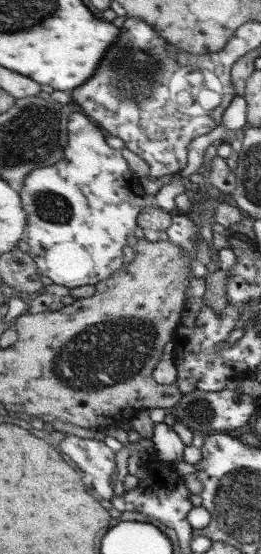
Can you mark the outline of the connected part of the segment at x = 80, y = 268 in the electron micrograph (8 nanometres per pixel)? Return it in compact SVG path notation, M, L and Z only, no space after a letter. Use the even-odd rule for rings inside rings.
M76 111L71 115L70 122L70 145L66 149L66 157L64 161L52 165L52 167L40 167L36 171L33 171L28 177L26 177L26 187L22 189L24 191L24 207L27 209L28 217L31 220L31 227L29 227L29 233L27 235L29 247L31 248L31 254L35 260L39 263L42 273L52 279L54 283L64 285L69 288L82 287L82 285L99 284L104 280L110 279L118 270L122 270L124 265L128 263L130 258L130 251L128 249L128 235L134 234L134 229L138 225L138 217L143 213L144 209L148 209L148 206L160 206L164 210L168 210L173 213L179 212L177 205L177 197L182 195L186 191L186 183L182 180L178 182L172 181L164 186L161 185L160 192L156 195L150 195L148 199L148 193L142 189L140 185L140 178L130 169L124 153L121 149L114 149L110 147L108 139L106 139L108 133L106 130L97 124L90 116L86 115L83 111Z

